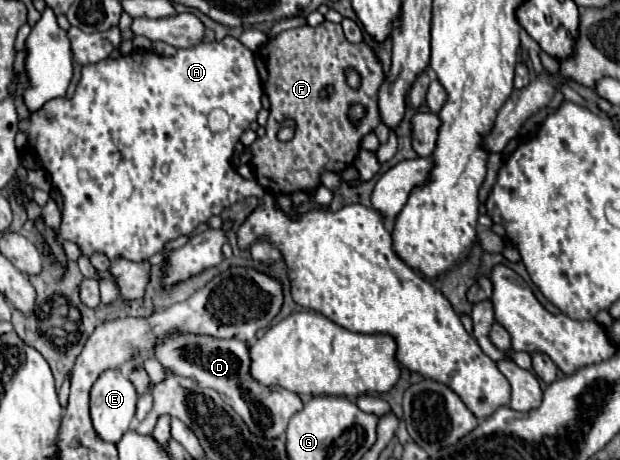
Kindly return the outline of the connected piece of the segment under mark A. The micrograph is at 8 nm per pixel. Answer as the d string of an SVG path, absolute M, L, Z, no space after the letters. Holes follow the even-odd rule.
M226 37L222 41L214 41L214 43L200 43L192 49L178 49L176 55L172 57L160 57L152 51L132 51L126 57L116 57L116 59L102 59L98 63L90 63L90 65L82 65L80 71L80 83L76 85L74 97L66 99L66 97L58 97L48 101L40 111L36 113L28 113L26 107L20 101L20 93L26 85L26 77L20 77L18 83L18 91L16 91L16 107L18 107L18 115L20 115L20 129L24 129L28 133L28 143L36 149L42 167L50 173L53 186L62 193L64 197L64 207L62 207L62 225L60 225L60 237L74 241L82 255L92 257L94 253L102 253L108 259L116 259L116 257L124 257L128 261L146 261L152 255L160 253L162 247L182 235L190 235L200 223L206 223L212 215L220 215L226 207L230 207L232 203L256 195L258 199L264 197L264 189L256 183L256 181L248 181L242 179L238 173L234 173L230 159L234 153L234 145L238 143L240 135L248 129L248 125L252 121L256 121L258 111L262 109L262 87L260 87L260 79L256 73L256 65L254 65L254 55L250 49L246 49L238 39L234 37ZM212 109L224 109L224 119L216 121L216 127L208 127L208 115Z

